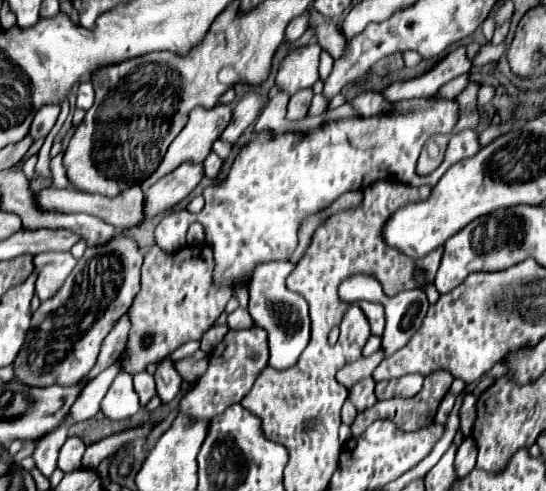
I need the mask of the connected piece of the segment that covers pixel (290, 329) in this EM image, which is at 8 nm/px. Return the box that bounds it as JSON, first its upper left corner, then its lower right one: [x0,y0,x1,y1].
[249,262,309,368]

